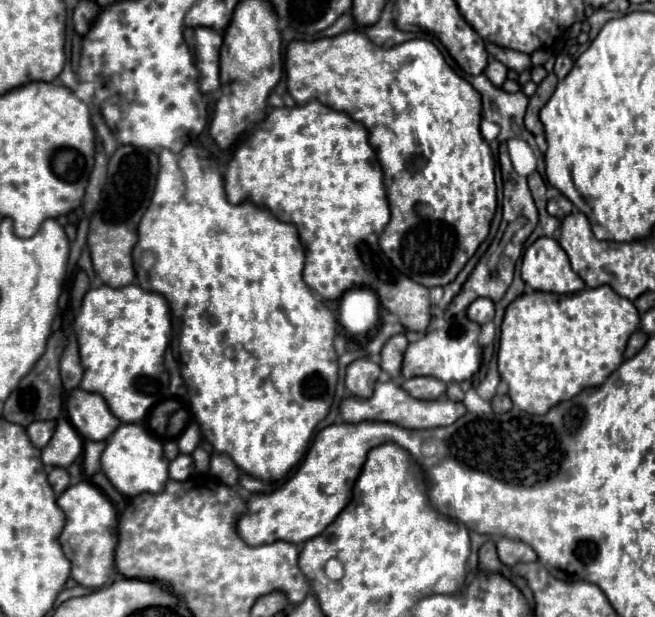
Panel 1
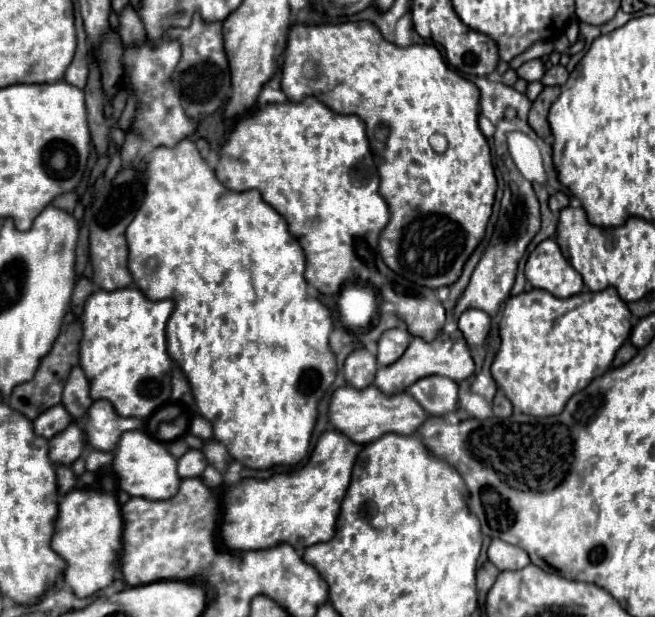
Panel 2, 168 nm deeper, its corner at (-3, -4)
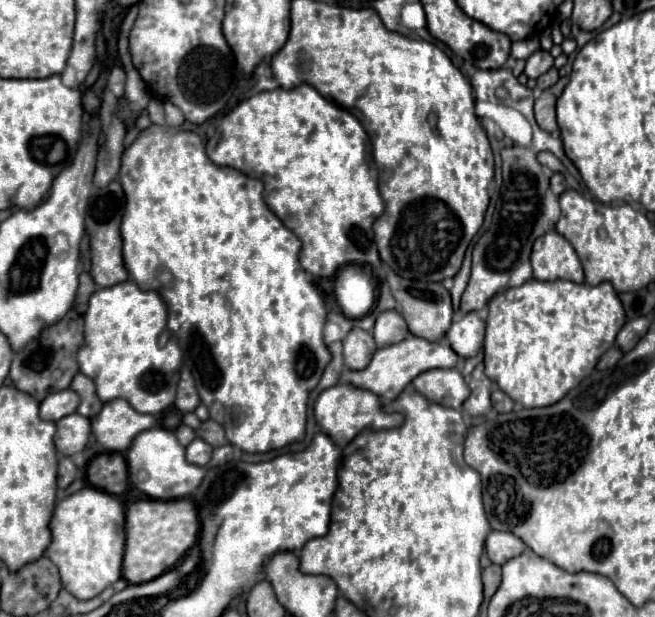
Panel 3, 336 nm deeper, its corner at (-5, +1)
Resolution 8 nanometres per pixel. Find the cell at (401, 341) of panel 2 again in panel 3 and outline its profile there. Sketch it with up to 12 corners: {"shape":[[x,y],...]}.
{"shape":[[397,310],[377,316],[373,338],[381,344],[405,340],[409,330]]}

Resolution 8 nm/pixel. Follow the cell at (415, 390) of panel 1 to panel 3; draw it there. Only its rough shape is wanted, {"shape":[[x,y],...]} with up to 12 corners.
{"shape":[[457,368],[419,374],[413,388],[459,410],[469,386]]}

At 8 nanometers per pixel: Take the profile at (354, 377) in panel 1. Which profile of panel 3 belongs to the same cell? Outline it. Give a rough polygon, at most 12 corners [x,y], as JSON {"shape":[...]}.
{"shape":[[353,328],[343,340],[349,370],[365,368],[375,352],[373,334]]}

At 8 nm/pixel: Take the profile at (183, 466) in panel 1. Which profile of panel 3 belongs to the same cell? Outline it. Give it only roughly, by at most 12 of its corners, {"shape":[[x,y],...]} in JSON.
{"shape":[[195,438],[187,446],[187,460],[205,466],[213,456],[213,446]]}

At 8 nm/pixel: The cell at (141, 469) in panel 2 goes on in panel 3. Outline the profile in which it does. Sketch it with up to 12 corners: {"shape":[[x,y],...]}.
{"shape":[[163,426],[127,450],[131,484],[155,500],[187,498],[205,468]]}

